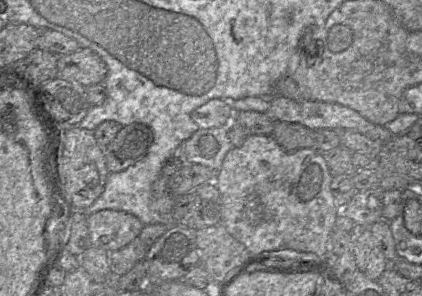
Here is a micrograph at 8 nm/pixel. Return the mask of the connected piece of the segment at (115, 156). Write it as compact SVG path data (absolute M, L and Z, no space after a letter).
M141 123L123 126L104 148L109 173L120 172L142 160L154 144L152 129Z

